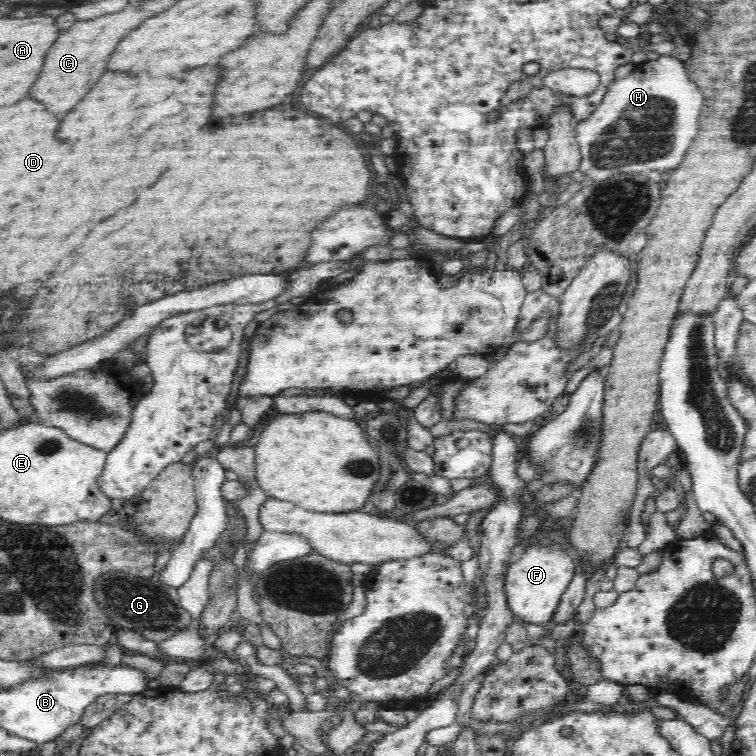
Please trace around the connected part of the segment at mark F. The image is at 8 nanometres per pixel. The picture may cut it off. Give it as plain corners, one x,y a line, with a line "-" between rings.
534,543
526,552
509,566
505,577
504,591
508,607
514,612
516,620
532,624
546,624
553,618
566,588
575,576
578,564
568,553
567,546
538,546

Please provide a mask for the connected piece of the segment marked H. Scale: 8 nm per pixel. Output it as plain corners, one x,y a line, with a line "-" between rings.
660,55
658,60
647,61
636,66
633,72
626,76
626,78
615,79
612,84
609,84
608,90
606,90
606,95
603,97
601,104
594,110
594,113
584,120
579,121
577,124
577,133
576,140
579,144
579,151
582,155
582,162
580,162
579,170
588,176
589,180
592,181
602,181
610,179
615,175
626,175
626,174
647,174
650,171
659,171
659,172
670,172
678,169
681,166
682,160
684,160
684,154
689,152
690,142
696,138
697,132
700,130
699,120
700,110
702,110
702,94
698,90
697,85
694,86
694,83
689,79
690,74
686,74
685,64
677,60
672,55

